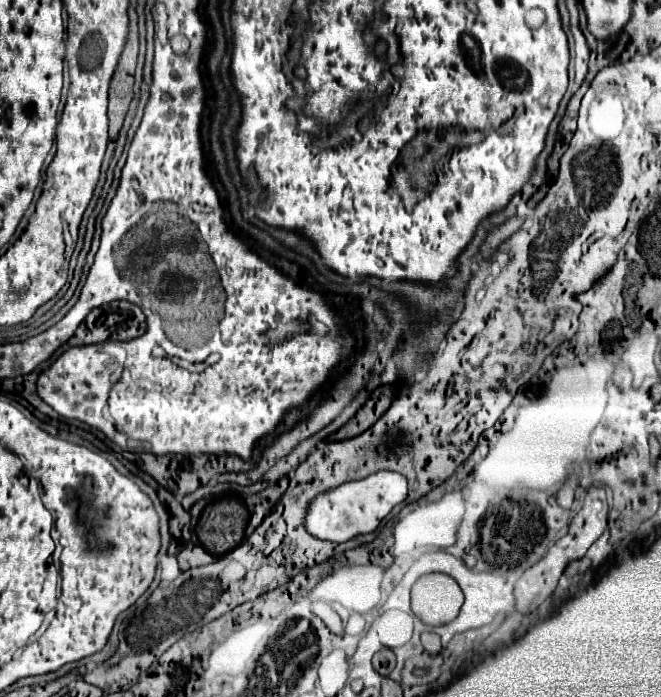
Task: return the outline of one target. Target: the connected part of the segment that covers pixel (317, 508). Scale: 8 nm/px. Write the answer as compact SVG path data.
M376 472L368 478L354 480L330 488L308 502L304 528L310 536L328 542L346 542L358 534L368 534L378 528L382 518L400 502L406 500L406 478L398 472Z

